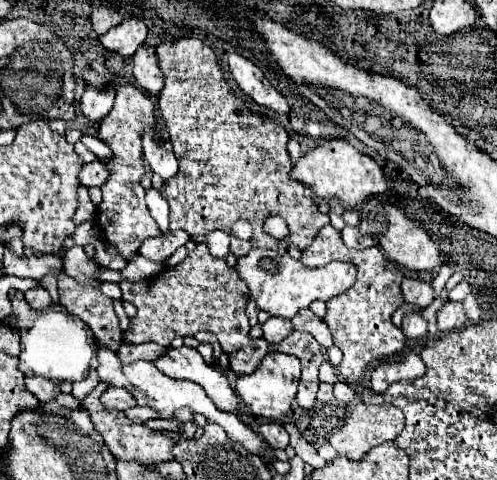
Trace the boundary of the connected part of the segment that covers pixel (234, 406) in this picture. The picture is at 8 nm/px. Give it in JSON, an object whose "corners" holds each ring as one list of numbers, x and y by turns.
{"corners":[[185,345,179,349,169,349,163,357,155,361,155,367,171,379,191,381,201,385,207,397,211,397,211,401,217,405,217,409,229,413,241,413,239,397,231,389,225,375,219,369,207,365,197,349]]}

